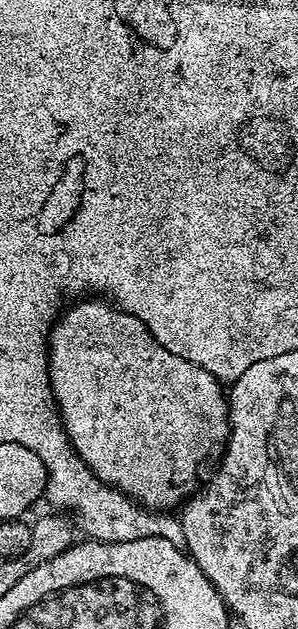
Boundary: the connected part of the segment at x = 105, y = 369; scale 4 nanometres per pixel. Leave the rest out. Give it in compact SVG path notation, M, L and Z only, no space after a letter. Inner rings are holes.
M93 296L88 300L81 300L70 305L53 323L53 329L49 331L49 383L53 389L53 400L57 404L57 412L61 415L62 424L65 425L69 443L73 445L77 455L87 464L87 468L91 468L91 472L96 478L109 486L117 487L128 498L140 502L146 510L154 512L176 511L182 503L192 498L198 489L197 473L200 472L201 465L213 453L216 455L228 439L229 400L226 387L215 376L211 376L211 372L183 360L183 356L175 356L175 352L167 352L167 348L163 348L159 344L159 340L155 340L155 336L151 336L151 332L143 324L143 320L139 320L134 314L128 314L127 311L118 308L112 301L100 302L99 299L100 297Z

